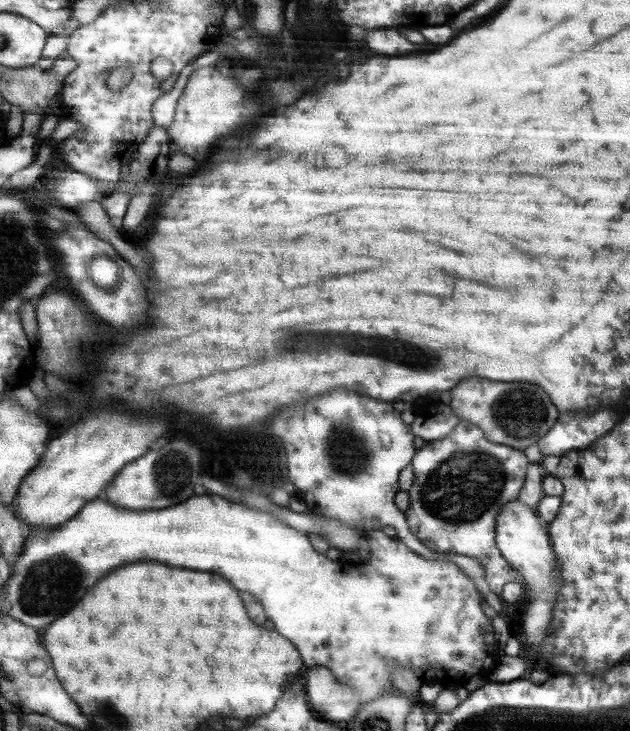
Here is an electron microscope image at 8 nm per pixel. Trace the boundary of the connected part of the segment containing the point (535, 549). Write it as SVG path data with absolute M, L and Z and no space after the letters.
M518 497L516 500L506 502L499 516L496 516L496 544L503 556L511 563L512 568L516 568L516 572L520 574L520 582L523 583L528 594L528 608L524 611L521 624L515 631L519 637L526 638L526 646L530 654L526 657L508 658L508 666L498 664L496 670L490 674L490 682L512 682L512 680L527 676L528 668L534 668L538 664L540 668L544 668L536 650L540 648L540 642L546 638L546 632L552 620L550 616L553 616L555 608L554 602L560 592L560 573L556 569L556 553L552 548L551 532L548 530L550 530L550 523L546 523L537 510L532 510L526 504L522 504Z

